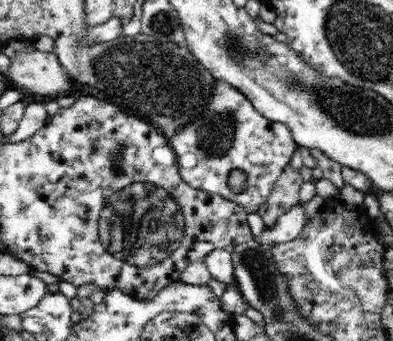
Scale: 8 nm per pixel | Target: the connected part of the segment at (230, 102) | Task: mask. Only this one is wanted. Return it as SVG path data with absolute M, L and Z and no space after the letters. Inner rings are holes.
M216 80L207 105L202 108L197 117L189 120L179 132L175 132L169 139L169 143L178 160L179 174L187 184L213 194L218 200L236 202L244 206L248 213L255 213L263 206L275 182L289 166L291 155L298 146L286 124L267 120L265 116L261 116L255 110L254 104L251 104L238 88L233 88L222 80ZM235 170L241 170L244 174L244 189L240 192L235 192L229 185L229 178Z

